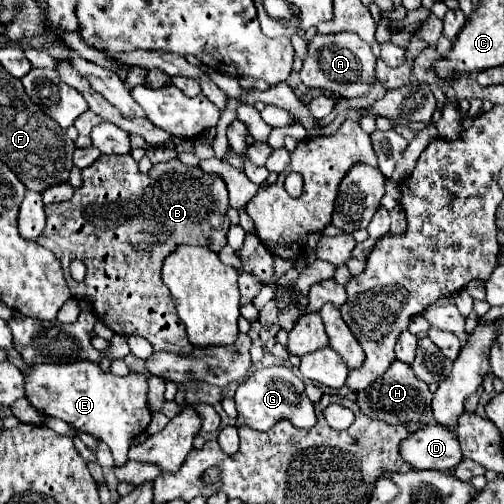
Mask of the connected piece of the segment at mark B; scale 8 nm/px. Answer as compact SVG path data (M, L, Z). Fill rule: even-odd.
M131 154L101 156L95 166L83 170L83 186L75 190L71 200L45 204L47 224L37 242L55 252L64 273L70 273L69 265L73 258L79 258L87 266L87 276L83 282L75 282L71 274L65 276L69 290L75 298L93 302L95 316L115 334L141 336L151 342L153 350L167 350L179 356L189 356L193 346L187 342L183 322L179 322L175 306L171 304L173 298L167 286L161 282L161 262L181 244L203 246L219 252L227 244L227 230L231 226L227 210L227 186L217 174L205 174L201 168L185 166L177 158L165 164L155 164L147 174L141 174Z

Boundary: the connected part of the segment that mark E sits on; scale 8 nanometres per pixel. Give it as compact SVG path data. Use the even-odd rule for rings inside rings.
M95 362L75 364L33 364L25 370L25 398L45 416L55 416L69 426L103 440L113 454L115 466L127 464L131 440L145 432L151 412L147 408L147 378L129 374L119 378L103 372Z

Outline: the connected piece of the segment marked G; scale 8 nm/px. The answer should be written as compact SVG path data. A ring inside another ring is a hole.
M285 366L257 370L249 380L245 380L237 388L235 402L239 412L237 426L249 424L255 430L269 430L279 420L289 420L295 428L311 428L317 424L313 402L305 394L305 382Z

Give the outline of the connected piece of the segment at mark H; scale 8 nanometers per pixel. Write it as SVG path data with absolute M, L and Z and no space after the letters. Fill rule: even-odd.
M395 360L389 370L379 378L379 382L373 382L367 386L367 390L361 390L357 394L357 404L367 414L369 418L379 418L389 424L401 424L409 432L417 432L425 428L427 424L433 422L433 412L431 412L431 392L429 386L423 384L411 366Z

